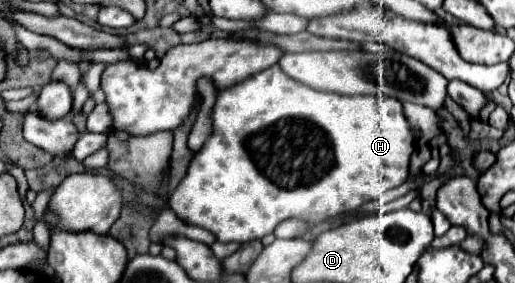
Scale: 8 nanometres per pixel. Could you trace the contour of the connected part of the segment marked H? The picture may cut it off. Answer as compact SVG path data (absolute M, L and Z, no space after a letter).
M272 65L272 67L256 73L248 81L242 81L242 83L230 87L230 89L220 91L218 99L216 99L216 105L214 105L214 111L212 111L212 119L214 119L214 131L212 131L210 139L194 155L186 177L180 181L180 185L176 187L176 191L172 193L168 203L170 203L170 209L182 221L186 221L190 225L204 227L204 229L212 231L218 241L226 241L226 243L228 241L244 243L244 241L252 241L252 239L262 239L264 235L272 233L274 227L280 221L290 219L290 217L306 219L306 221L312 221L312 223L322 223L326 217L360 209L364 203L378 199L388 189L398 187L406 181L410 155L414 151L412 149L412 139L416 141L416 137L412 135L412 125L410 125L410 121L404 113L402 101L398 101L394 97L378 97L378 95L338 95L338 93L316 91L316 89L288 77L278 65Z

